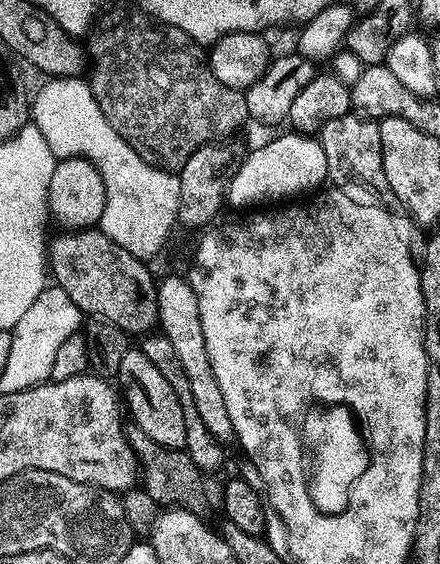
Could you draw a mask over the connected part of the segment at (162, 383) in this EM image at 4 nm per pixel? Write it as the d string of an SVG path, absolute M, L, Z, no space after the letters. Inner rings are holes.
M128 347L125 358L121 358L117 384L121 389L126 411L127 408L131 411L130 419L141 430L145 430L150 440L163 448L185 449L185 414L181 410L181 402L169 378L165 378L161 370L157 370L157 366L153 366L153 362L149 362L149 358L145 358L145 354L138 347Z

